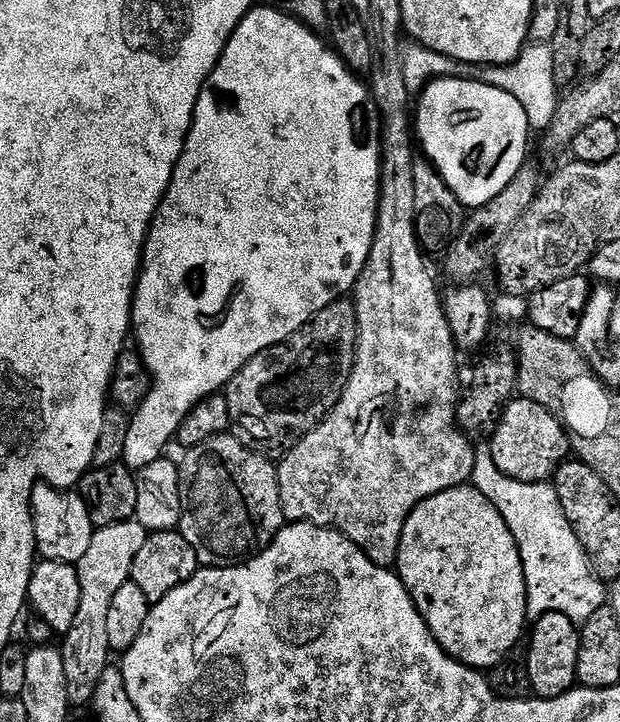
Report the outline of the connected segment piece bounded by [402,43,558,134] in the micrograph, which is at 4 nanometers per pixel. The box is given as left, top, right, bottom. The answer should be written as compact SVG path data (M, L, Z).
M413 43L411 47L409 52L407 49L402 55L402 78L406 81L409 94L423 92L424 87L435 80L480 80L511 94L522 105L522 110L526 110L528 126L533 133L543 134L550 126L558 103L558 85L554 78L554 54L551 44L529 43L520 51L514 62L484 67L478 64L460 64L454 58L423 48L421 44Z

